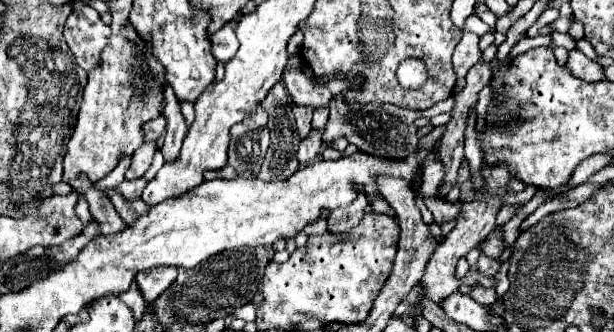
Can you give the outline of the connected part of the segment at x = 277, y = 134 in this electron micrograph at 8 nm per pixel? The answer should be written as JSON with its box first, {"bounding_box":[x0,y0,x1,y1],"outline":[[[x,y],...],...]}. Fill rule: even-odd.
{"bounding_box":[258,80,300,180],"outline":[[[282,80],[272,86],[272,90],[262,100],[260,106],[268,112],[268,130],[270,130],[270,136],[272,136],[272,144],[268,148],[268,154],[264,158],[264,166],[262,166],[260,174],[258,174],[258,178],[262,178],[262,180],[290,178],[300,168],[300,162],[296,160],[296,152],[298,152],[300,140],[298,140],[298,134],[296,134],[296,122],[294,122],[294,114],[292,114],[294,102],[290,100],[288,90],[286,90]]]}

